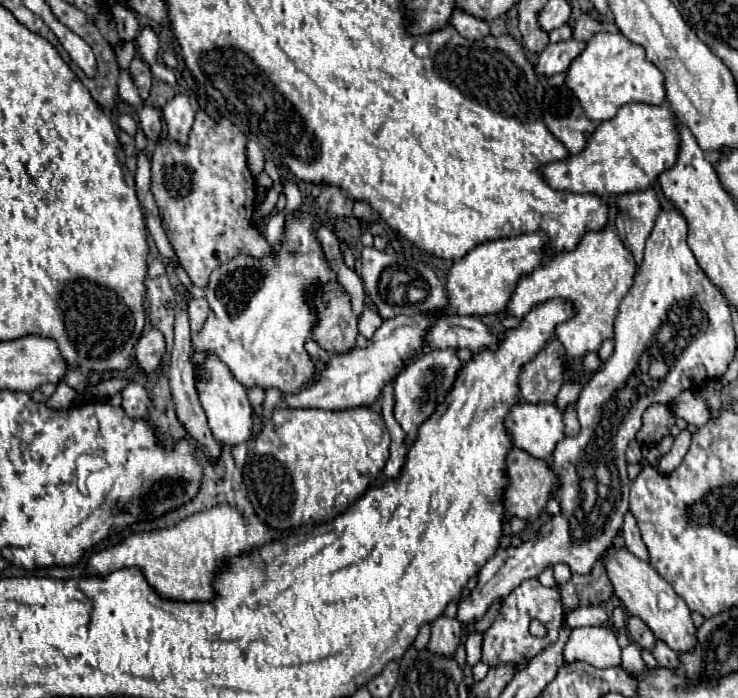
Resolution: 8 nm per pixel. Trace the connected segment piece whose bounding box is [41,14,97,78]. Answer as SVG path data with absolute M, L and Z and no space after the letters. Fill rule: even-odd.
M41 14L43 20L47 20L47 26L53 30L53 34L59 38L59 42L63 44L63 48L67 50L67 54L71 56L71 60L89 76L95 78L97 68L95 68L95 56L91 52L91 48L73 32L69 32L67 28L53 28L53 22L49 20L51 14Z

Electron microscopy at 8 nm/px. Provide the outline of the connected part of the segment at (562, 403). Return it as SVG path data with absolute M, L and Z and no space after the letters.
M571 378L571 380L561 388L561 392L557 394L557 402L555 402L555 404L559 406L559 410L563 410L567 404L575 402L577 396L579 396L579 390L581 390L581 384Z

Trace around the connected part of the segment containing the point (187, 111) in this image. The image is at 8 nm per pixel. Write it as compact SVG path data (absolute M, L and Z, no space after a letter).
M177 94L173 100L169 100L163 106L163 118L167 124L169 136L183 144L193 126L193 120L195 120L195 108L191 106L189 96Z

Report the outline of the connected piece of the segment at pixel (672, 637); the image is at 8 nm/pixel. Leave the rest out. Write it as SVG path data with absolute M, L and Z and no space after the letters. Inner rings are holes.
M625 548L607 550L603 556L605 556L607 576L609 576L609 580L611 580L613 588L615 588L615 596L619 596L619 600L625 604L627 612L631 616L641 618L651 628L655 638L665 642L677 654L693 650L695 648L695 630L697 628L693 624L691 610L687 608L683 598L679 598L675 594L675 590L647 562L639 560L637 556L633 556Z

